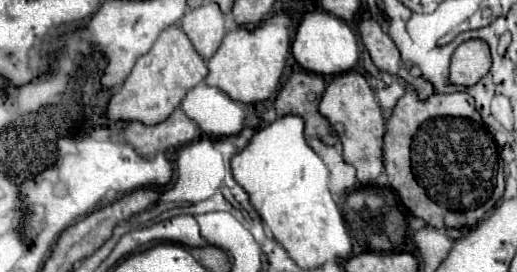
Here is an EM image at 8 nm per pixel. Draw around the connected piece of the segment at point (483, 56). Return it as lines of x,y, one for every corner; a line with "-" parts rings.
469,39
469,41
461,43
453,53
449,83
461,85
461,87
471,87
481,77
485,77
489,73
489,69
491,69
489,45
481,39

